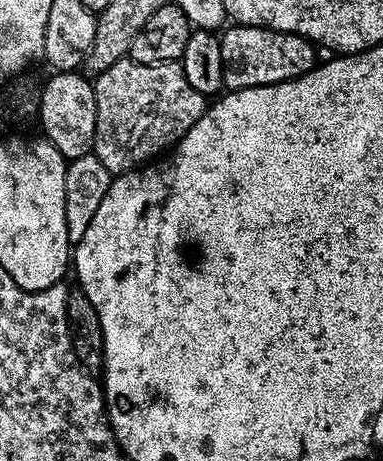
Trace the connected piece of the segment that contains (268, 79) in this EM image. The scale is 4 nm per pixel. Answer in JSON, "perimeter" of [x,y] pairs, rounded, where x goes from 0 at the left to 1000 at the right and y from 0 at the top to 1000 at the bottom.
{"perimeter":[[[598,54],[574,69],[572,82],[582,106],[582,176],[598,197],[760,176],[817,152],[833,128],[833,111],[820,95],[789,76],[747,67]]]}

